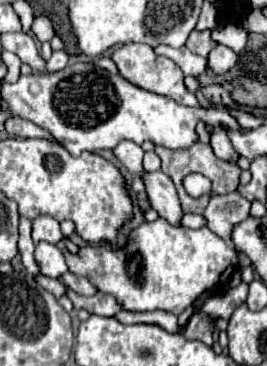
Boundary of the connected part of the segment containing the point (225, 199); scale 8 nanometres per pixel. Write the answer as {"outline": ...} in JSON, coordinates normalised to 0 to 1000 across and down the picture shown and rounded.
{"outline":[[[861,525],[846,536],[801,536],[779,568],[764,574],[772,617],[846,661],[861,661],[861,623],[906,607],[929,585],[936,585],[936,546],[921,546],[891,525]]]}

